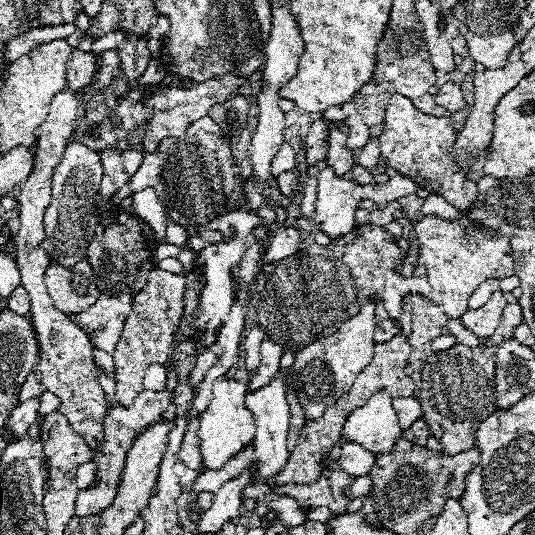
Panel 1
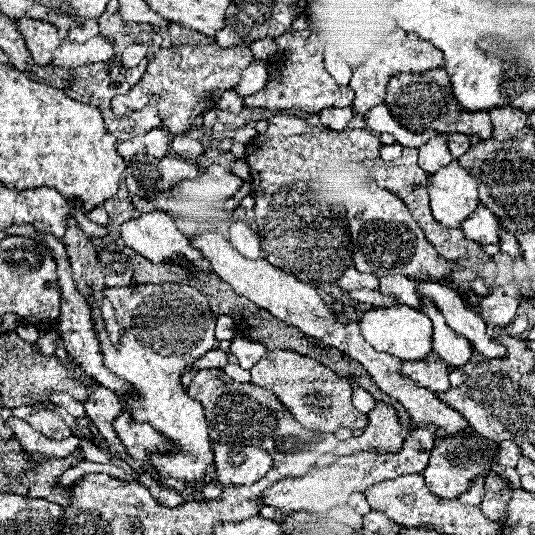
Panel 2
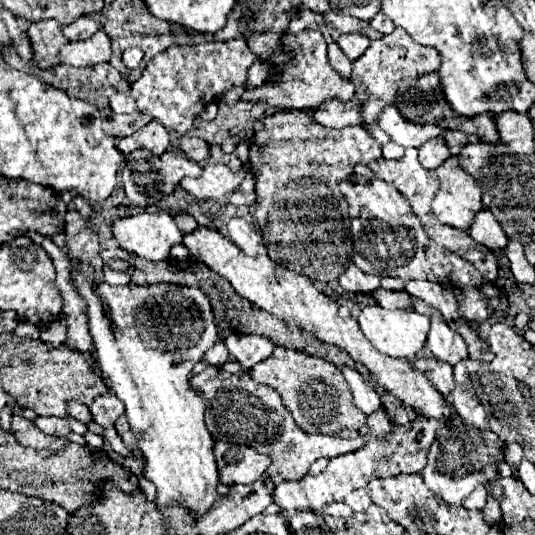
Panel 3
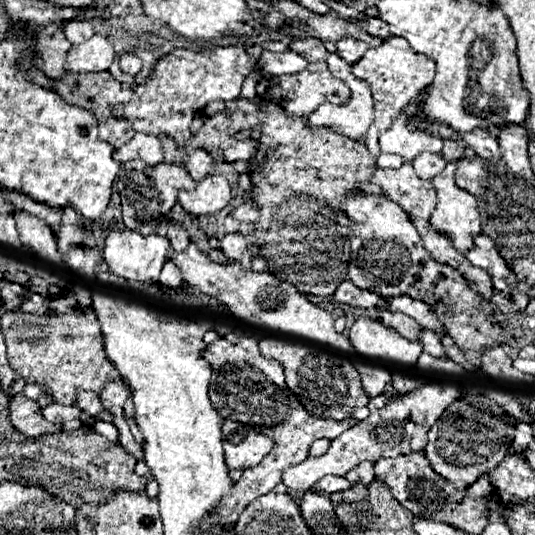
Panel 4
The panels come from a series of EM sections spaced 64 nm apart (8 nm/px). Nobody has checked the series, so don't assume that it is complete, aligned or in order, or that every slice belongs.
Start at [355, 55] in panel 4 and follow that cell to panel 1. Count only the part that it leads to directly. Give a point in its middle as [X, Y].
[482, 322]

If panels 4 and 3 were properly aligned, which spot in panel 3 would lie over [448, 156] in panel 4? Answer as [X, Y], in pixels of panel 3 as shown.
[451, 143]

